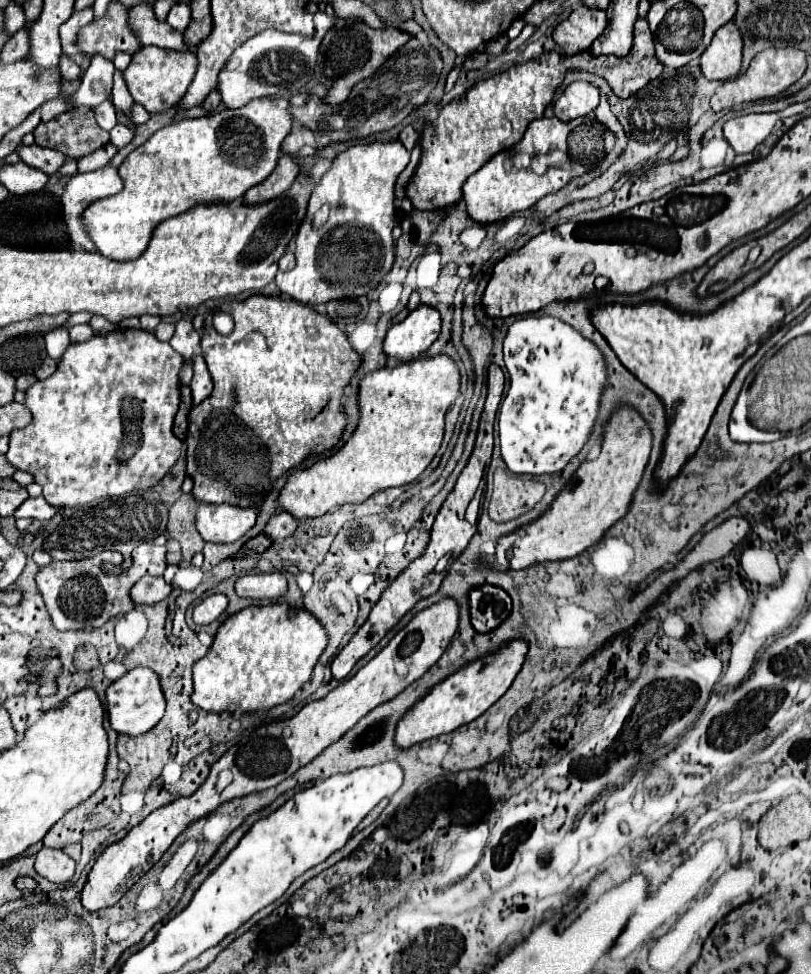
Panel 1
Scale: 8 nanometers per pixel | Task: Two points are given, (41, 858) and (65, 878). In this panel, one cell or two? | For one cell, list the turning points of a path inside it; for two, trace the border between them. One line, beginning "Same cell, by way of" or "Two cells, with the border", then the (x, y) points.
Same cell, by way of (53, 867)

